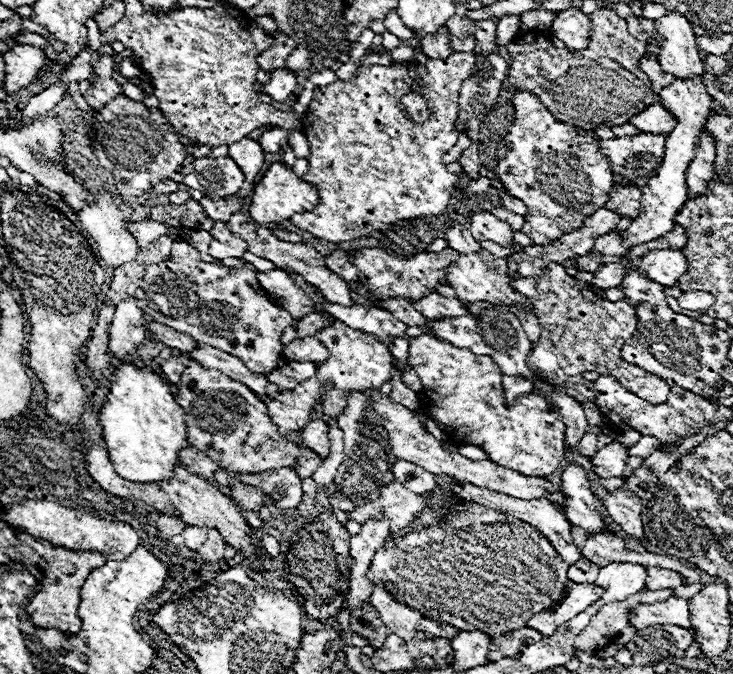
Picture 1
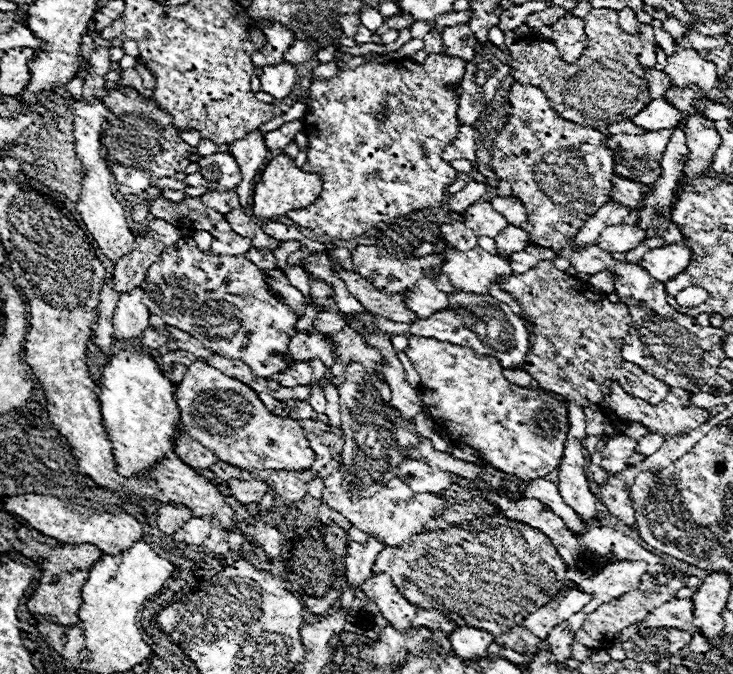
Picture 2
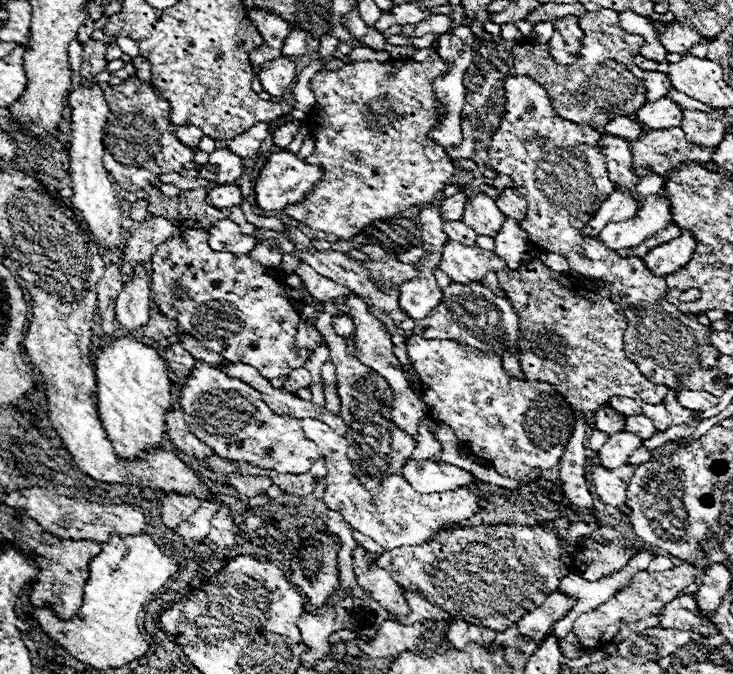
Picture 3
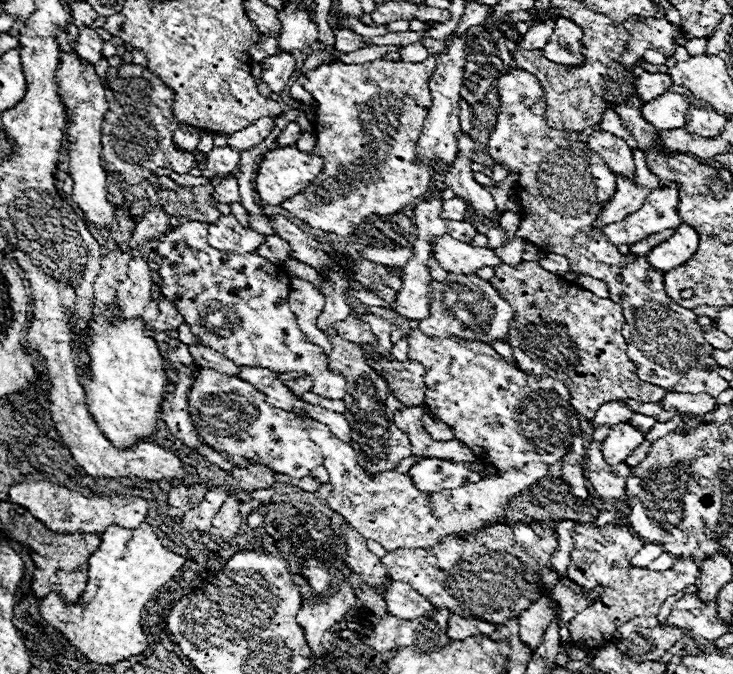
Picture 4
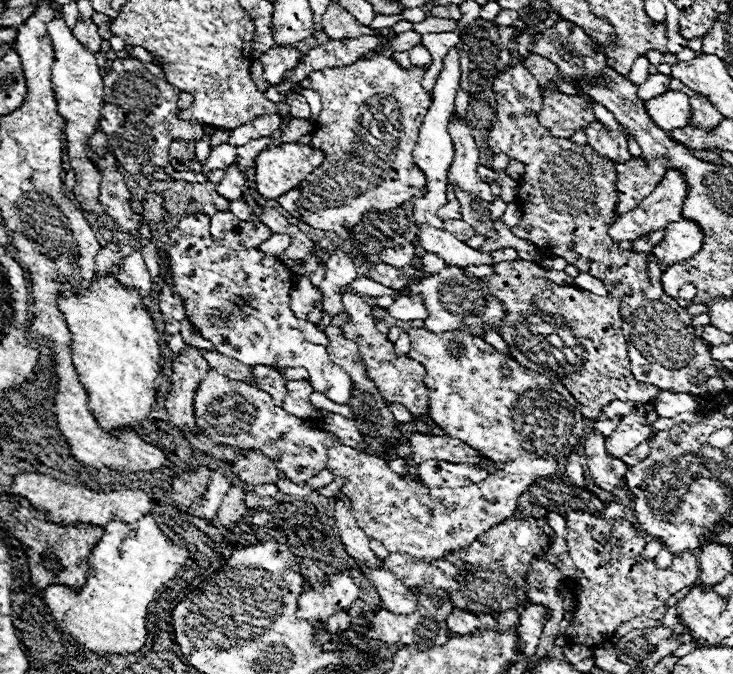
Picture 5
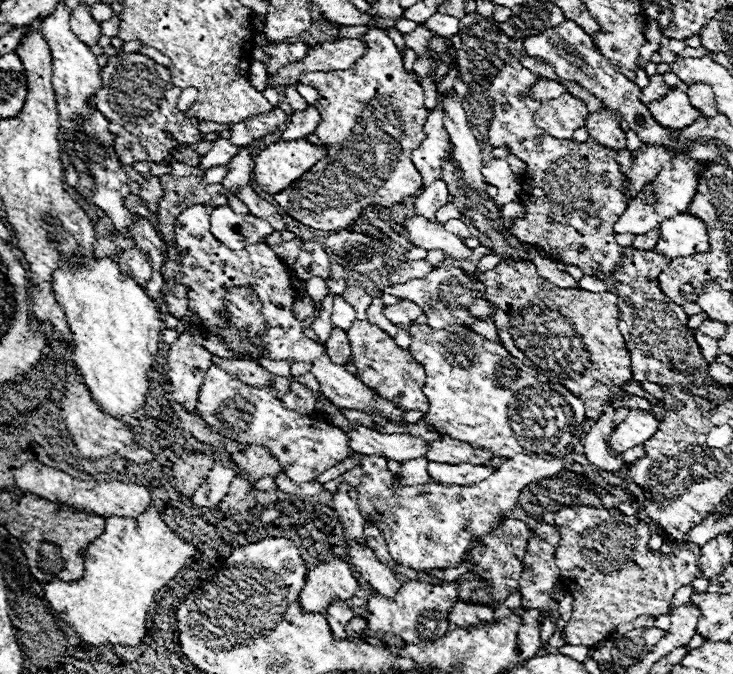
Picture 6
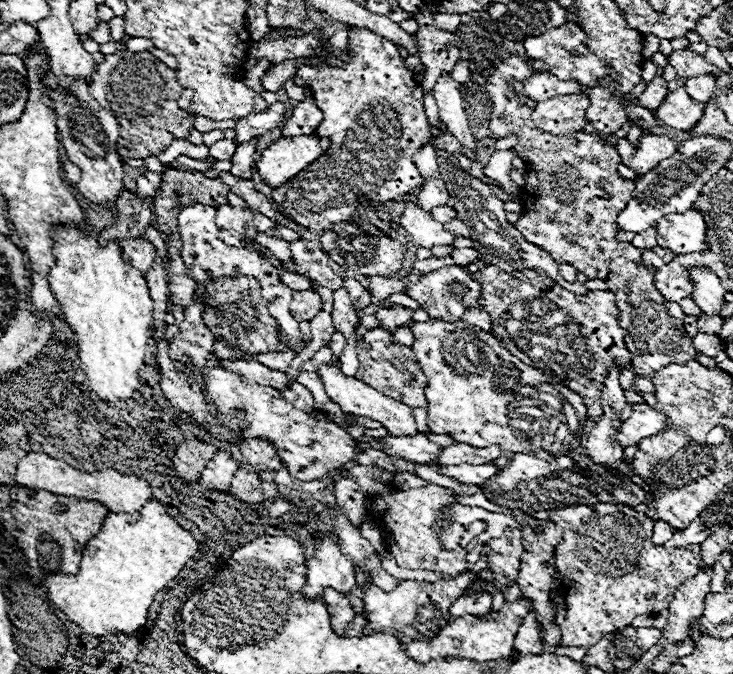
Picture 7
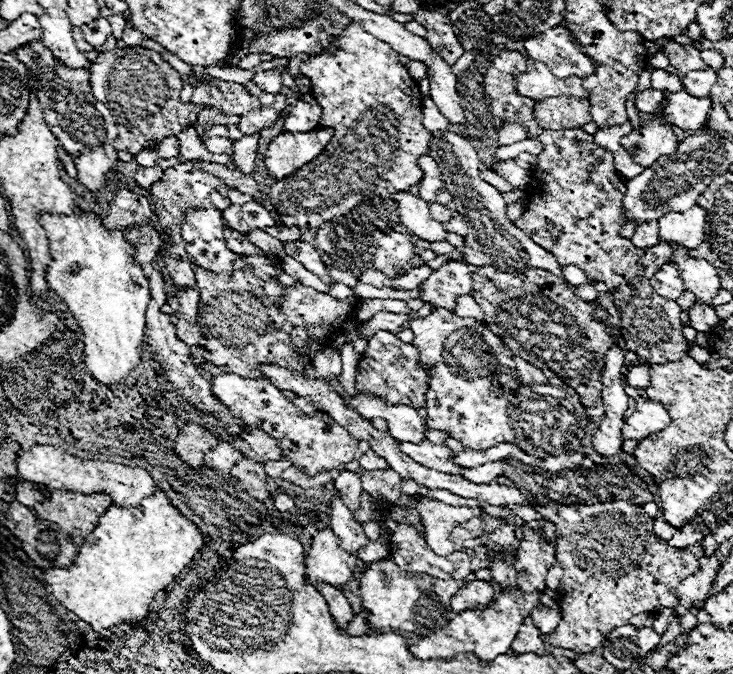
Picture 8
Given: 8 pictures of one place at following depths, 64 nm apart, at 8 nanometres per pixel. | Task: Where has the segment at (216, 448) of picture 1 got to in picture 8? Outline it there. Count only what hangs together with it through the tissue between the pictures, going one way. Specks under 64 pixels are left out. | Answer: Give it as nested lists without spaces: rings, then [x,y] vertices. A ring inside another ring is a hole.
[[[222,372],[212,382],[212,394],[224,406],[228,406],[230,414],[242,426],[260,426],[272,438],[276,438],[280,442],[282,456],[292,460],[292,466],[304,468],[308,474],[316,474],[320,470],[334,470],[354,460],[354,452],[360,444],[358,438],[344,430],[326,412],[317,411],[313,416],[304,414],[294,404],[290,404],[282,396],[282,392],[268,380],[246,380],[238,374]]]

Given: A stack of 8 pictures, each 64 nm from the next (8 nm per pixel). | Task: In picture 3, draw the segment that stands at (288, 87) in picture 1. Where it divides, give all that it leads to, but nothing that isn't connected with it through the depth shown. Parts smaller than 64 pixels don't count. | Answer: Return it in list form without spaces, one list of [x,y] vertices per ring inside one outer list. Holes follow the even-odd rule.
[[[276,58],[276,62],[264,62],[258,74],[262,88],[272,96],[284,96],[284,92],[296,80],[296,64],[292,58]]]

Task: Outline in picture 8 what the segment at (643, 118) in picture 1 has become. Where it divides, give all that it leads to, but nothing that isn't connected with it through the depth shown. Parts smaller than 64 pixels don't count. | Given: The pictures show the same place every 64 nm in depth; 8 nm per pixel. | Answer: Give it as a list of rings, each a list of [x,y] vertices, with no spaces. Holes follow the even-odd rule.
[[[686,90],[668,94],[664,106],[664,118],[682,130],[704,130],[708,114],[712,110],[712,98],[696,98]]]

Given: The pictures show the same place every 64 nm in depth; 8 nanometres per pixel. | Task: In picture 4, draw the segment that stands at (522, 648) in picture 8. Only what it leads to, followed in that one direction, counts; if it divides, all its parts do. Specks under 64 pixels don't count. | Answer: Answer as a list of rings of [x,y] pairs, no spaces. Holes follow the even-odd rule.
[[[546,598],[536,600],[528,610],[524,610],[518,616],[518,624],[520,624],[520,640],[528,646],[532,646],[532,650],[540,644],[540,638],[546,630],[546,626],[550,624],[550,620],[556,616],[556,610],[548,604]]]

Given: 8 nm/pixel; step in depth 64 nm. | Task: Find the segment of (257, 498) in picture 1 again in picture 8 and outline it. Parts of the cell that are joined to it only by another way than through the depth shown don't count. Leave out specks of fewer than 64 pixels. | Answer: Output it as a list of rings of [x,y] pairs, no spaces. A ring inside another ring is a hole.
[[[244,428],[244,432],[236,436],[234,446],[244,456],[260,460],[260,462],[282,458],[282,450],[280,450],[280,444],[276,442],[276,438],[270,438],[270,434],[266,434],[260,428]]]

